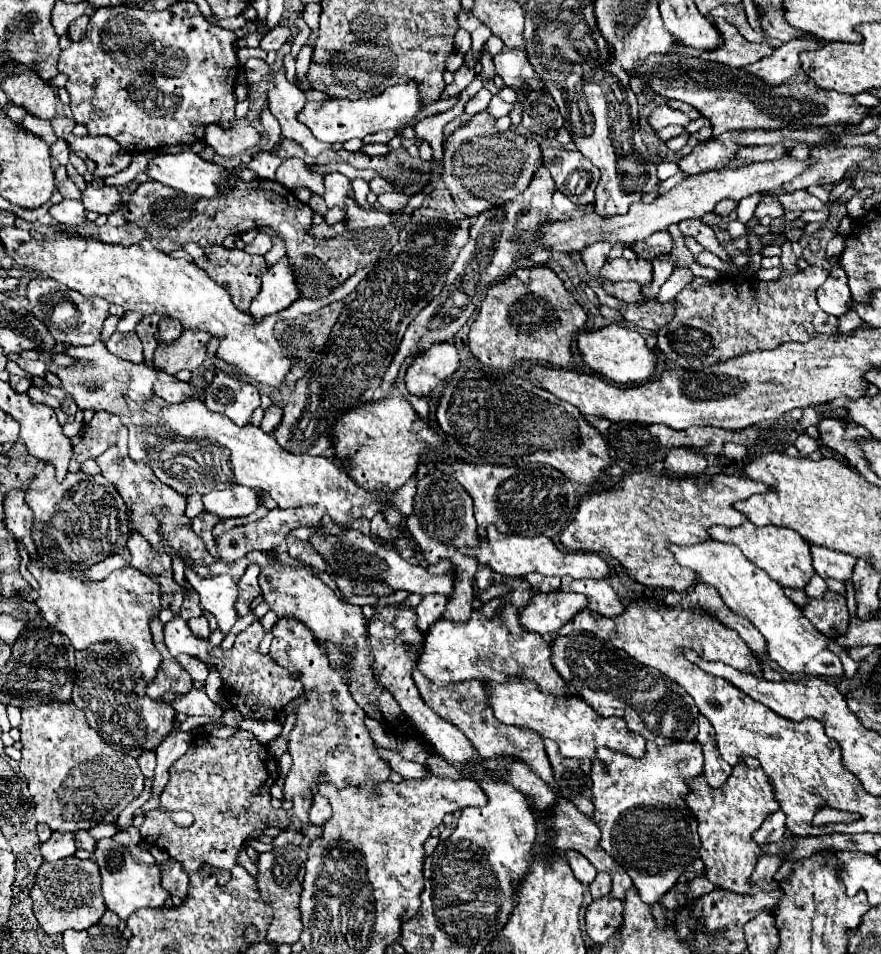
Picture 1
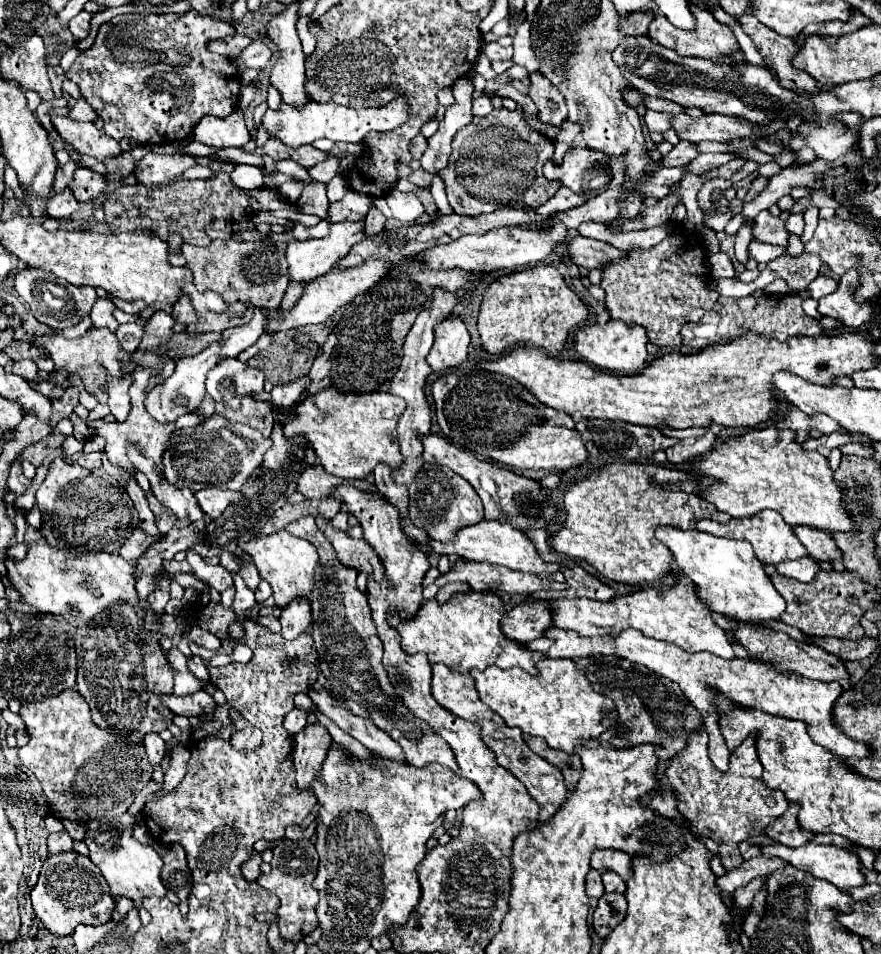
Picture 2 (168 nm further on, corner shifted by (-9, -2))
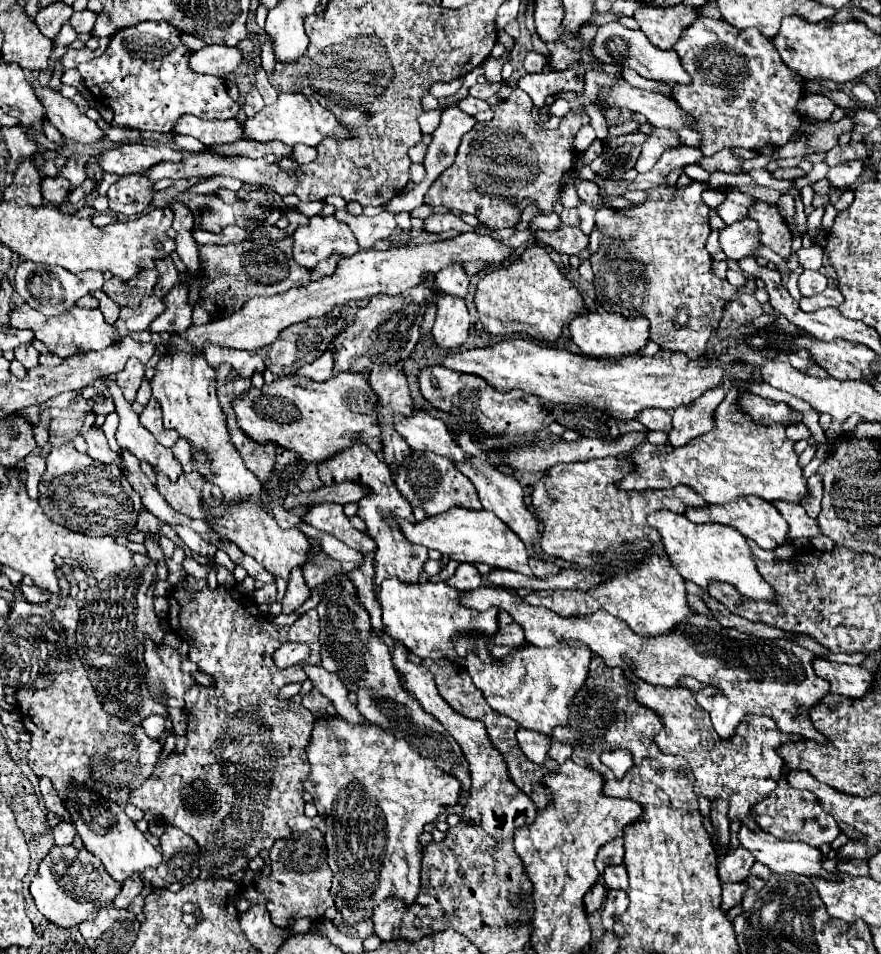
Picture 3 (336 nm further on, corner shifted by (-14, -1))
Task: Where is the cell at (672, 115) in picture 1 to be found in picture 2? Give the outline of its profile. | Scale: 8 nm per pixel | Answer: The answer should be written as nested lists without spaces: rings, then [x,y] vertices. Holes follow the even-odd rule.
[[[645,111],[645,115],[643,115],[643,123],[645,123],[647,131],[665,133],[665,131],[669,131],[669,129],[671,129],[671,123],[669,123],[669,113]]]

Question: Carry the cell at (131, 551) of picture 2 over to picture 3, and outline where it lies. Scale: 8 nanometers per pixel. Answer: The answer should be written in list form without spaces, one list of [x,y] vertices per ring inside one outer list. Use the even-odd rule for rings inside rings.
[[[142,512],[138,516],[138,522],[136,522],[136,530],[142,532],[142,534],[162,534],[168,537],[175,545],[181,545],[184,548],[186,557],[191,558],[193,553],[192,551],[182,543],[182,540],[177,537],[174,527],[169,524],[160,524],[160,520],[156,516],[152,516],[150,512]]]

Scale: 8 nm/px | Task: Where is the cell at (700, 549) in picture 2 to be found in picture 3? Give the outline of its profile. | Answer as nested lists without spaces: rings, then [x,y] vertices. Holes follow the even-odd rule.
[[[660,510],[650,514],[648,526],[660,532],[668,558],[678,566],[678,570],[682,570],[682,576],[686,580],[692,580],[704,590],[710,586],[710,582],[728,582],[746,598],[768,600],[768,602],[776,600],[776,590],[760,576],[754,562],[754,554],[746,538],[732,526],[722,526],[722,524],[698,526],[692,524],[686,516],[674,514],[670,510]]]

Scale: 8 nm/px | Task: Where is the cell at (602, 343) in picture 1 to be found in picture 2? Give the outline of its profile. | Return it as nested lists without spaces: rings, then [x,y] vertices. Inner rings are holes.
[[[609,319],[605,325],[583,325],[577,329],[575,333],[575,349],[579,351],[579,355],[593,363],[599,369],[609,369],[615,373],[637,373],[645,367],[647,363],[647,335],[643,327],[629,327],[621,321],[613,321]]]

